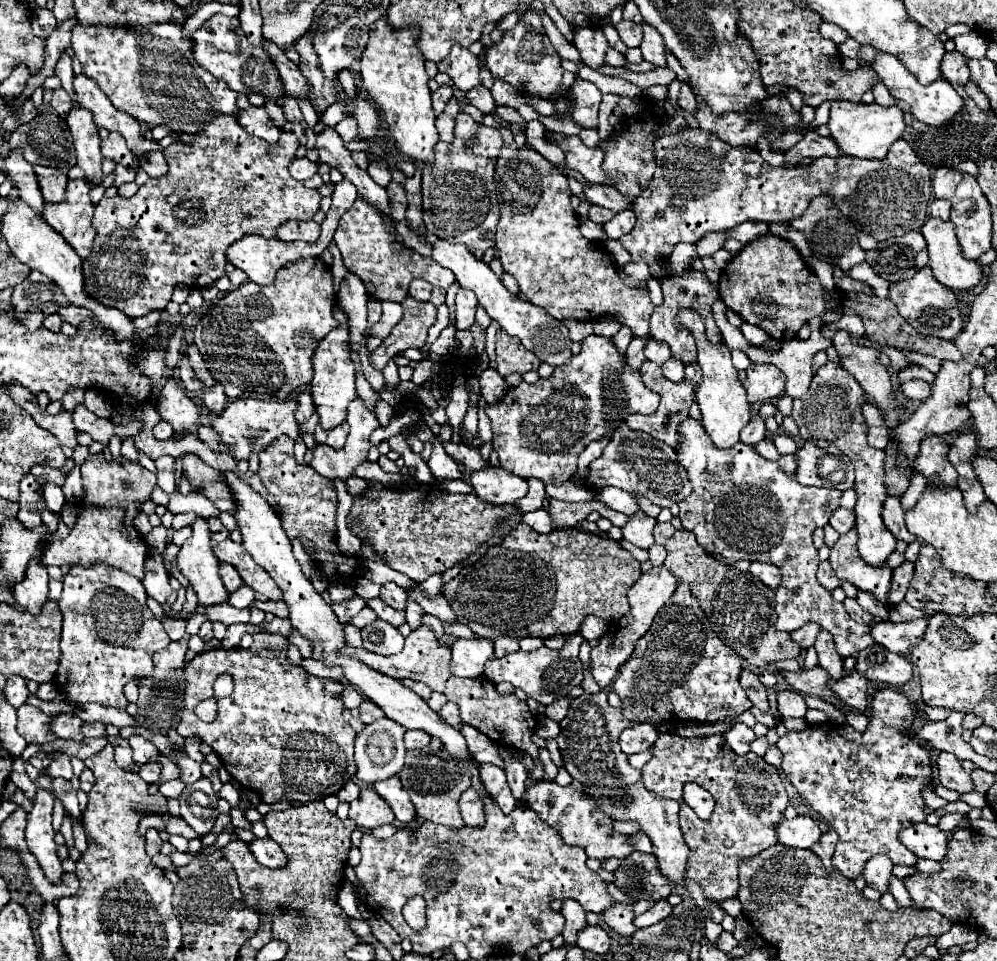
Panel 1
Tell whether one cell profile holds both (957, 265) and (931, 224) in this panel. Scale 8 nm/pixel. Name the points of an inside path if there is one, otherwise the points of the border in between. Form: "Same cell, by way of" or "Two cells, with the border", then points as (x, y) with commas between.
Same cell, by way of (937, 236)

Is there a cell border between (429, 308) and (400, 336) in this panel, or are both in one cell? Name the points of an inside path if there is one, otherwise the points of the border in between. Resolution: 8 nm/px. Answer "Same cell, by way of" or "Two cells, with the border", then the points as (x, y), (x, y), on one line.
Same cell, by way of (416, 322)

